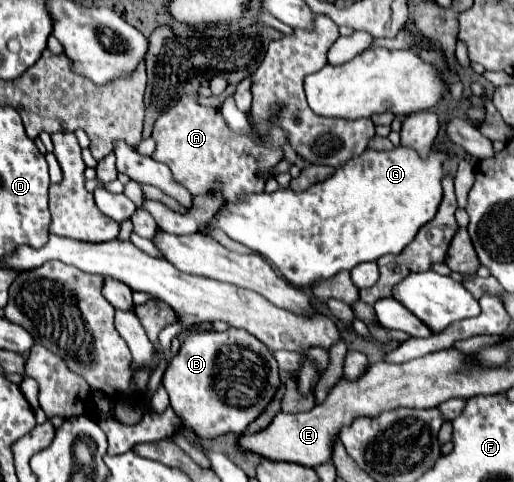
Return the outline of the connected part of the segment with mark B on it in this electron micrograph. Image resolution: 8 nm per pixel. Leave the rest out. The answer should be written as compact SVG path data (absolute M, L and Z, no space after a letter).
M228 329L224 333L218 331L196 331L186 337L180 351L170 359L162 385L170 395L170 407L180 417L180 421L192 429L202 439L214 439L226 433L244 433L250 421L254 421L262 409L270 403L276 389L280 387L278 377L278 363L272 357L270 349L256 341L248 331L244 329Z

